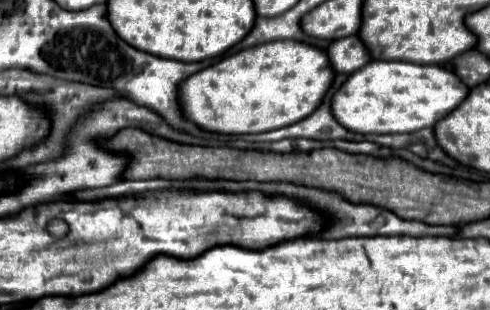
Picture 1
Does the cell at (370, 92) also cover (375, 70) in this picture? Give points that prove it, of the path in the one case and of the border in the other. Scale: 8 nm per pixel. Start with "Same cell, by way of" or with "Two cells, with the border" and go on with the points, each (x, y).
Same cell, by way of (376, 81)

